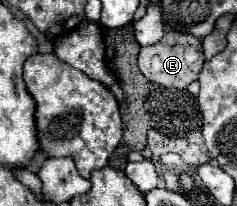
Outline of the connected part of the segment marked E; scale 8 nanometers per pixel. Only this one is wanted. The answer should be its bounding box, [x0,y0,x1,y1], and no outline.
[138,32,200,88]

